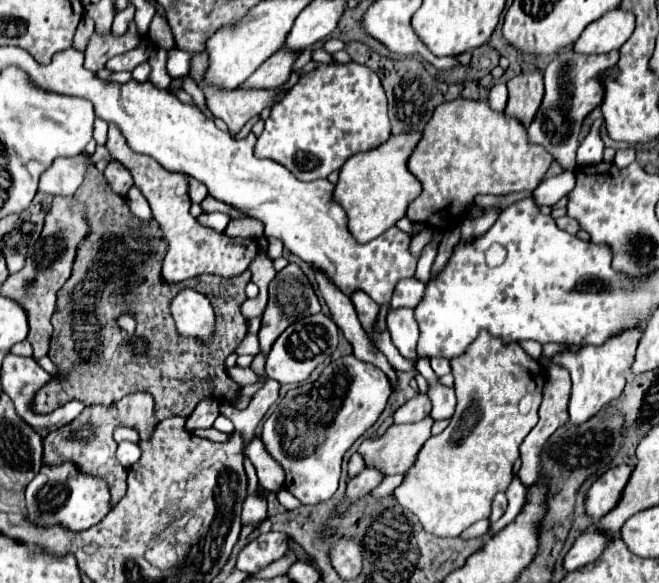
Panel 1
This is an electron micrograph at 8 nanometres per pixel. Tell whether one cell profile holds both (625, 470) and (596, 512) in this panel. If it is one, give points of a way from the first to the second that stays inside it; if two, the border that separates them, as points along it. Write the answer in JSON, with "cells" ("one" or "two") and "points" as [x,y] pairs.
{"cells":"one","points":[[616,485],[597,499]]}

